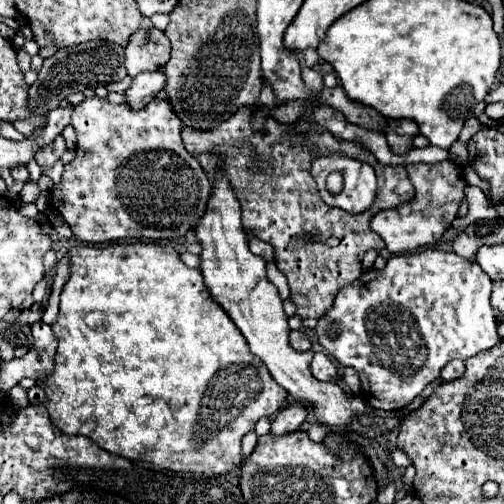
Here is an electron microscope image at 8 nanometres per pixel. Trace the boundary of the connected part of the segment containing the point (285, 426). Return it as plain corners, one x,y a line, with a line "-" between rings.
290,403
288,407
280,409
280,413
272,419
272,429
270,433
272,435
286,435
286,433
292,433
296,431
304,419
308,415
308,409
300,403

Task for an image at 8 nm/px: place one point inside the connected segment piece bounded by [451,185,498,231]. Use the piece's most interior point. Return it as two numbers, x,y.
479,209

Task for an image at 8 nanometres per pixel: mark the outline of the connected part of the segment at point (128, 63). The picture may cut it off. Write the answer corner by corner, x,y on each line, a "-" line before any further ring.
144,19
142,27
130,35
124,55
124,67
130,77
144,71
158,71
170,59
170,41
148,19

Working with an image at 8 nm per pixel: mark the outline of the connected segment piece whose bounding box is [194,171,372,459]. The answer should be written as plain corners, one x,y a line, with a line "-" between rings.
220,171
212,181
208,211
204,213
194,231
202,245
200,271
210,291
210,297
216,303
220,303
220,307
230,315
234,325
246,337
250,351
264,361
276,383
282,385
296,401
308,405
316,413
318,421
322,421
322,425
326,425
332,431
326,437
324,447
336,451
340,459
352,459
352,453
360,447
356,443
346,441
342,431
348,431
350,419
356,417
360,409
372,409
372,407
362,397
348,399
336,383
322,383
314,379
310,373
310,361
314,353
312,351
300,353
290,347
288,343
290,327
288,327
288,315
282,309
282,299
278,295
278,289
266,279
266,261
250,253
248,249
248,239
240,223
240,203
236,199
236,193
232,191
232,185
228,183
228,179
224,179
224,175
220,175

